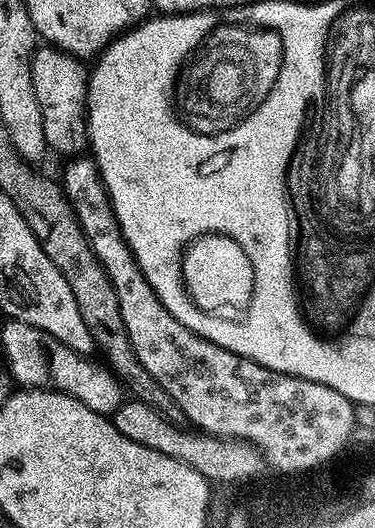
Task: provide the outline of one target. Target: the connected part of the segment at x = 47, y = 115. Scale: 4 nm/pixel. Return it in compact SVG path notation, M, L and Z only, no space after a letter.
M53 45L39 46L34 52L34 58L30 63L32 83L36 89L36 101L40 105L46 146L53 154L55 151L58 155L78 157L89 148L88 67L86 66L83 60L66 51L59 51Z

